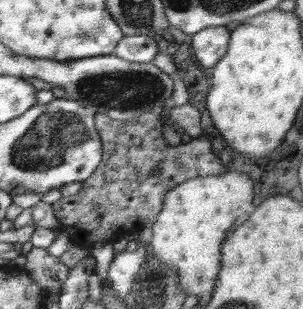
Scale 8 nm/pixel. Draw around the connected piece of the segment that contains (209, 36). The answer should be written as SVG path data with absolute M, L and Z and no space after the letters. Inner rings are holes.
M226 25L209 26L189 37L197 62L209 71L221 60L228 47L231 31Z

